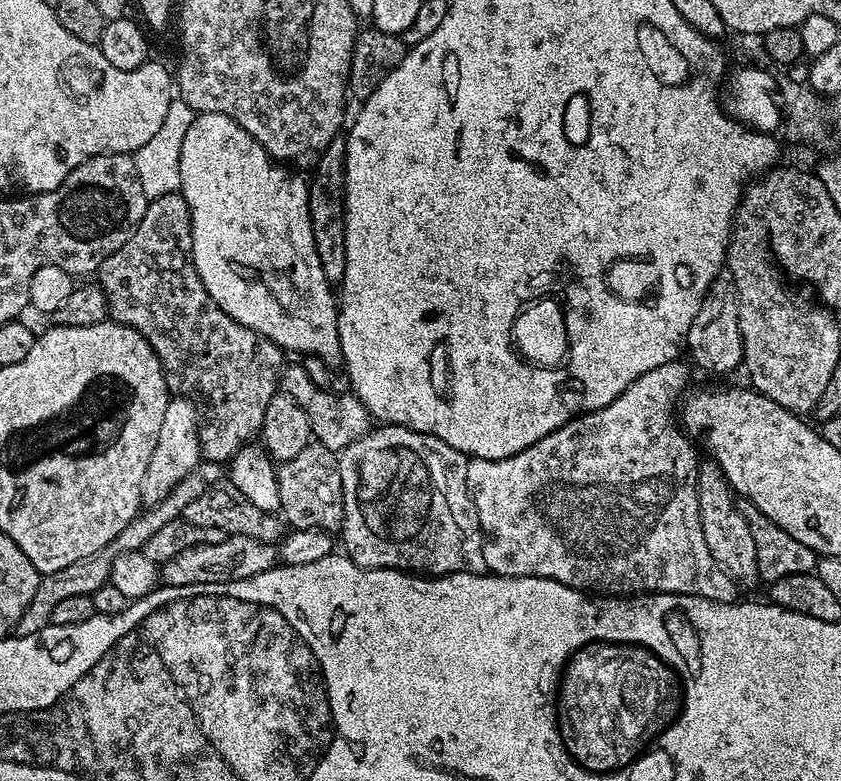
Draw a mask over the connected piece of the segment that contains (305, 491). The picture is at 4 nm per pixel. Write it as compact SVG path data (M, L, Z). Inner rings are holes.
M315 442L302 454L283 461L276 469L280 512L292 528L321 528L323 532L339 533L344 526L344 495L342 474L337 453Z

